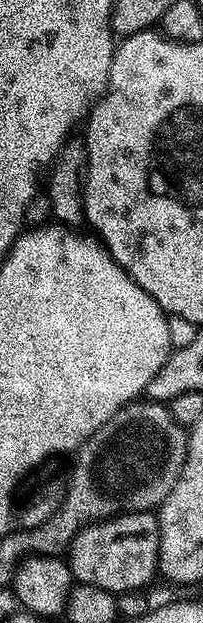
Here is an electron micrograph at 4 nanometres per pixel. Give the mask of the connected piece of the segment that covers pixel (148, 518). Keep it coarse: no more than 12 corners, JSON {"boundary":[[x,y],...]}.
{"boundary":[[120,513],[70,544],[75,582],[123,595],[159,576],[158,519]]}

